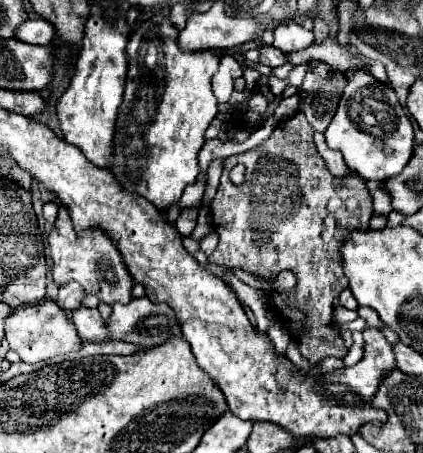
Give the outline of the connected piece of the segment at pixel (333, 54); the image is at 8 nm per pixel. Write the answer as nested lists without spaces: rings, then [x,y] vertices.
[[[328,38],[324,44],[312,44],[306,50],[298,50],[296,54],[286,54],[286,60],[292,64],[304,64],[310,60],[320,60],[330,64],[336,70],[356,70],[364,68],[362,60],[352,56],[348,48],[342,48],[336,40]]]

